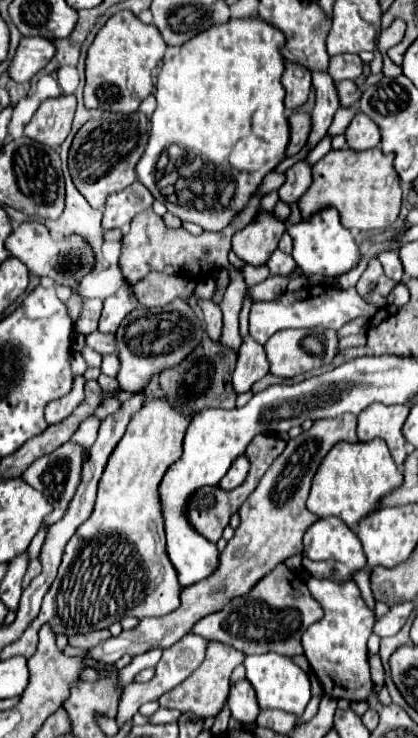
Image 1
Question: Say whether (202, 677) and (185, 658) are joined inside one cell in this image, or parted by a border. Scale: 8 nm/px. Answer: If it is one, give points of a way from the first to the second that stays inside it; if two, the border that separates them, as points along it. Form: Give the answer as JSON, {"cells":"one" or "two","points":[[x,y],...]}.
{"cells":"two","points":[[158,701],[163,694],[179,687],[185,680],[188,680],[191,674],[203,664],[206,660],[209,642]]}

